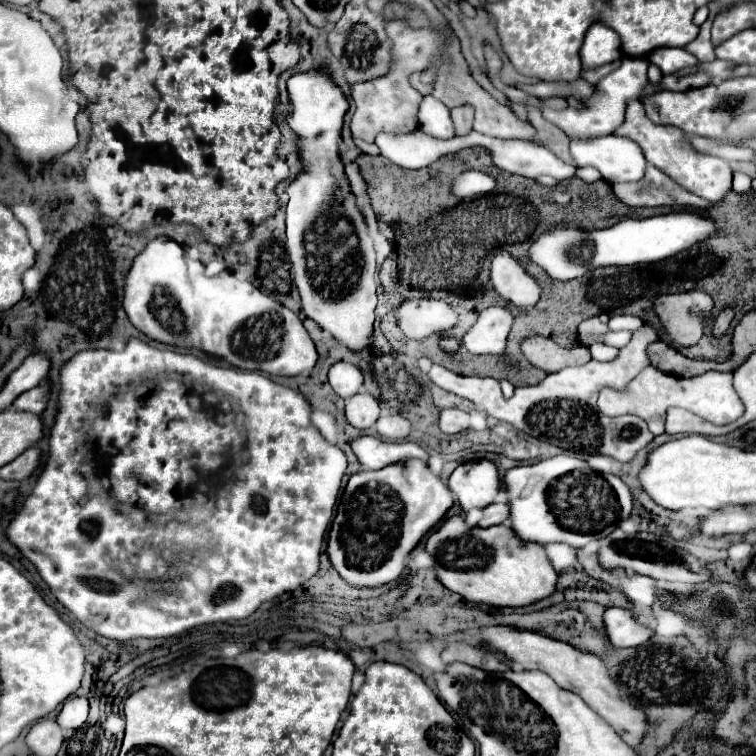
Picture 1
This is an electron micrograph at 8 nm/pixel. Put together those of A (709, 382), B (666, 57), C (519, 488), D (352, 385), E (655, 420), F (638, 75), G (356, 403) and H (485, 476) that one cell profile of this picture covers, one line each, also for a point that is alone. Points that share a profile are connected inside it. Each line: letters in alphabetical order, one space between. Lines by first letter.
A E
B
C
D
F
G
H

